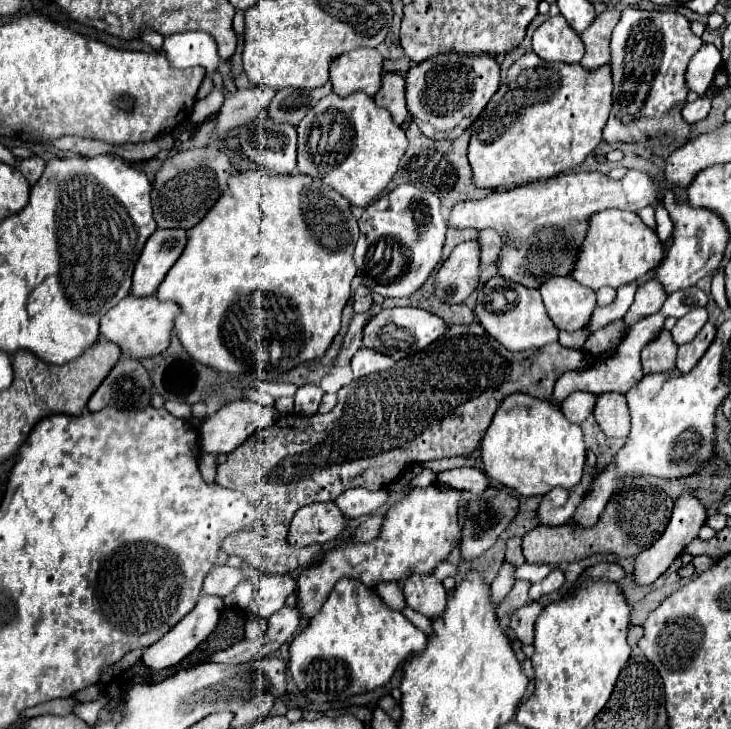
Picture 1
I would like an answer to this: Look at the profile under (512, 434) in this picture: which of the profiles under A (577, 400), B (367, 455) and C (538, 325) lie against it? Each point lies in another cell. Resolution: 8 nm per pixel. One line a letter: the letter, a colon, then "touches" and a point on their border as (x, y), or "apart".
A: touches (566, 417)
B: touches (502, 400)
C: apart

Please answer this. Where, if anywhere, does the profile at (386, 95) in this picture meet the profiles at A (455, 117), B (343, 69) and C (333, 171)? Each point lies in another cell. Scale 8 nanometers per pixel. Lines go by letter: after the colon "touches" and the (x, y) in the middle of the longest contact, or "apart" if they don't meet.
A: touches (405, 96)
B: touches (380, 85)
C: touches (388, 112)

